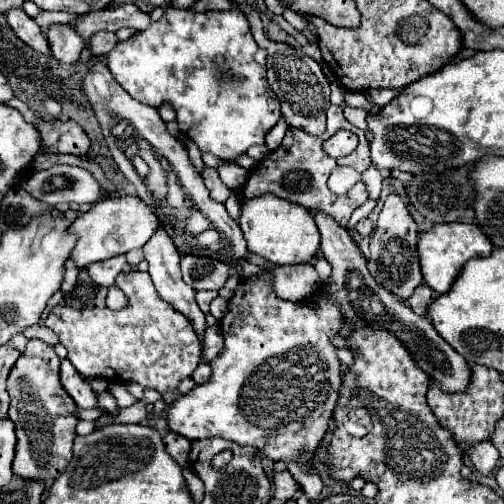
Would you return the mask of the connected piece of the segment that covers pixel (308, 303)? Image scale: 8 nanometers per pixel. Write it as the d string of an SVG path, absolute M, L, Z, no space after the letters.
M260 272L242 280L236 294L228 302L228 310L220 320L220 330L224 334L224 348L216 356L212 366L212 378L208 384L194 386L190 394L178 398L168 408L170 430L186 436L188 440L202 440L210 436L220 436L242 446L252 446L262 454L268 454L272 462L286 462L288 472L300 484L310 500L316 500L324 488L322 476L314 466L314 458L300 464L302 454L316 454L320 448L336 402L338 390L342 386L340 360L336 356L338 346L332 340L338 336L342 324L346 322L342 306L326 292L316 290L302 302L282 300L274 292L274 280L270 272Z

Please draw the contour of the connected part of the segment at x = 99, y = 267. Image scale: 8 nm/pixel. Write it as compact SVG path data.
M118 256L118 258L94 262L94 264L88 266L88 274L90 274L90 278L98 286L112 286L114 280L116 280L116 276L122 272L124 264L126 264L126 256Z

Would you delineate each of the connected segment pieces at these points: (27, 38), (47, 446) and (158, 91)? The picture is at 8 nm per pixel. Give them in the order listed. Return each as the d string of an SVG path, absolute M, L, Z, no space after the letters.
M10 10L10 12L6 12L6 20L8 20L10 28L16 32L16 36L22 42L26 42L32 50L44 54L46 58L52 58L46 34L42 32L42 28L24 10Z
M28 340L24 354L16 360L8 376L8 394L10 394L8 416L16 424L16 438L18 438L12 472L24 480L54 482L72 460L72 442L76 436L76 416L72 412L76 406L74 400L66 394L66 390L62 390L58 370L60 370L60 358L56 356L54 348L42 340Z
M168 6L164 16L158 22L152 22L150 28L136 32L114 46L108 54L108 68L122 88L138 102L152 108L170 104L176 112L180 132L194 140L202 154L210 152L222 160L232 160L250 146L264 144L266 134L282 118L278 96L266 82L266 52L254 42L248 20L238 8L194 14Z

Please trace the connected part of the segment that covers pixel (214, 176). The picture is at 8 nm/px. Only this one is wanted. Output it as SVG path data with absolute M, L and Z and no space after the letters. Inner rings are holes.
M206 168L206 170L202 172L202 178L204 178L206 188L210 190L210 198L212 198L212 200L216 200L216 202L226 202L226 200L228 200L228 196L232 194L232 190L220 180L218 170Z

